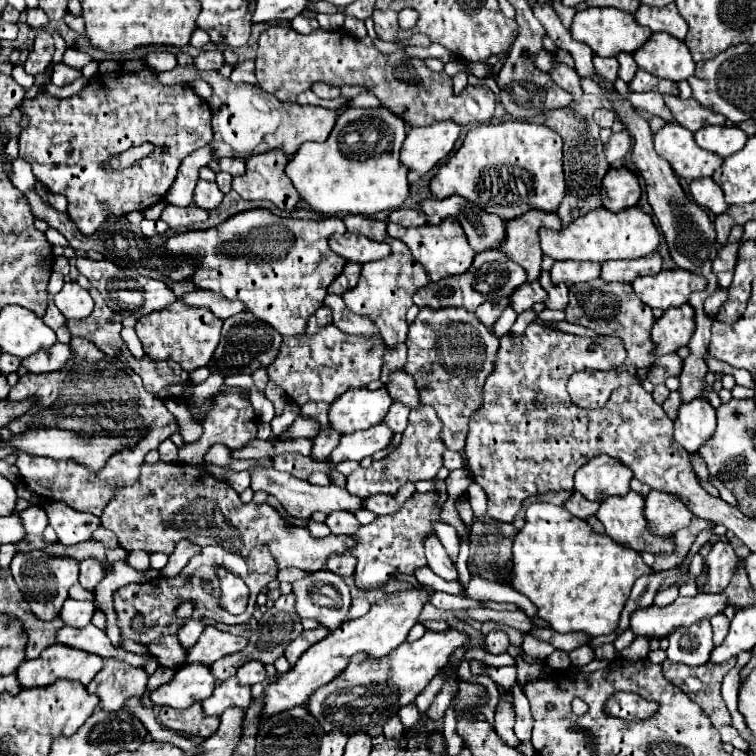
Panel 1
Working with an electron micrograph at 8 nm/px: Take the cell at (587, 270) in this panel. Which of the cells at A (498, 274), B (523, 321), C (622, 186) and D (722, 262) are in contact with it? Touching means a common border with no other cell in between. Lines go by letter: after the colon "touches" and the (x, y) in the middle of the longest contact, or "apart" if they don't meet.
A: apart
B: apart
C: apart
D: apart

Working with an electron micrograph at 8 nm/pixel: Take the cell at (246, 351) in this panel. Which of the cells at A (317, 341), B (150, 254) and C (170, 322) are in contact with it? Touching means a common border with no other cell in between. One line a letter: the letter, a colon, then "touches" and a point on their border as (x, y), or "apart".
A: touches (277, 355)
B: apart
C: touches (221, 330)

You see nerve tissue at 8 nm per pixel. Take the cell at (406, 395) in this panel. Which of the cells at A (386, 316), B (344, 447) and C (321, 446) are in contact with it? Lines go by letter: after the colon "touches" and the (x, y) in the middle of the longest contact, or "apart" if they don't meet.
A: apart
B: apart
C: apart

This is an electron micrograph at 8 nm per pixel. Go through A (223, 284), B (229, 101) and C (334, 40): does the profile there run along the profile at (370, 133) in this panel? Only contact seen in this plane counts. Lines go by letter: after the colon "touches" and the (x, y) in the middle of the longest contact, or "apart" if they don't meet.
A: touches (333, 215)
B: touches (318, 141)
C: touches (396, 114)

